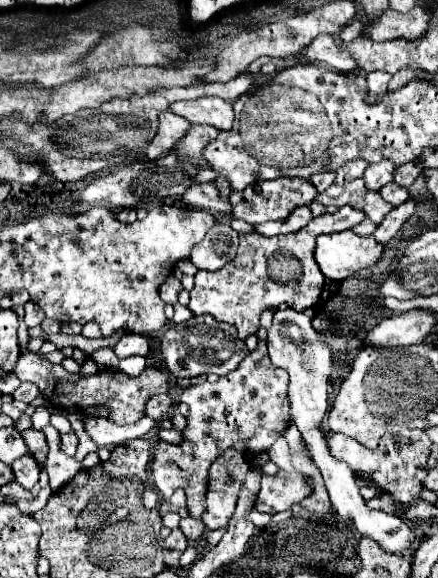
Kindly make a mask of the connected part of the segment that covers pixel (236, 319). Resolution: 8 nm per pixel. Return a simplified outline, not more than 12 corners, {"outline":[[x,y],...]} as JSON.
{"outline":[[341,207],[289,235],[239,233],[237,255],[199,270],[193,315],[255,335],[265,309],[319,305],[315,237],[363,221]]}

